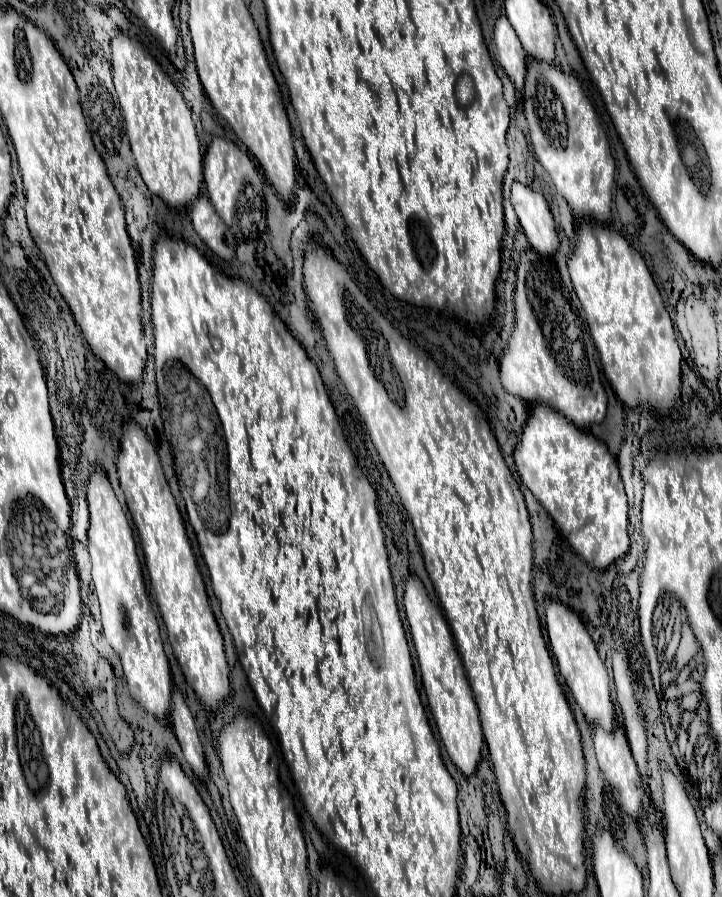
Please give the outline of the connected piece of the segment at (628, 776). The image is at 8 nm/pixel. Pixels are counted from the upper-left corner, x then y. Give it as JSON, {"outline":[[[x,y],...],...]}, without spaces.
{"outline":[[[595,728],[593,742],[595,742],[595,752],[597,752],[597,764],[603,772],[603,776],[609,780],[609,784],[613,788],[617,788],[617,792],[621,796],[621,808],[625,810],[625,814],[629,814],[637,820],[645,818],[645,814],[647,814],[647,808],[645,808],[647,806],[647,796],[645,796],[643,782],[641,782],[641,776],[639,776],[639,770],[637,770],[637,764],[633,760],[633,754],[631,754],[631,748],[629,748],[629,742],[625,738],[623,728],[613,728],[611,732]]]}

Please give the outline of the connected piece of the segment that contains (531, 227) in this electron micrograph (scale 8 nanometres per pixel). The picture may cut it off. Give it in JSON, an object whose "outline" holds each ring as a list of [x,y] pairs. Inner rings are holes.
{"outline":[[[513,182],[511,204],[519,216],[519,224],[531,248],[541,256],[553,256],[559,248],[559,234],[543,194]]]}

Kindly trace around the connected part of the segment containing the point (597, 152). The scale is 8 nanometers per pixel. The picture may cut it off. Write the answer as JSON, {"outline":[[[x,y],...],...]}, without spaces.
{"outline":[[[531,60],[527,66],[523,98],[535,156],[551,176],[555,190],[567,200],[573,216],[601,224],[609,222],[615,160],[605,130],[601,128],[591,102],[583,94],[579,80],[563,74],[557,66],[545,66],[545,62]]]}

